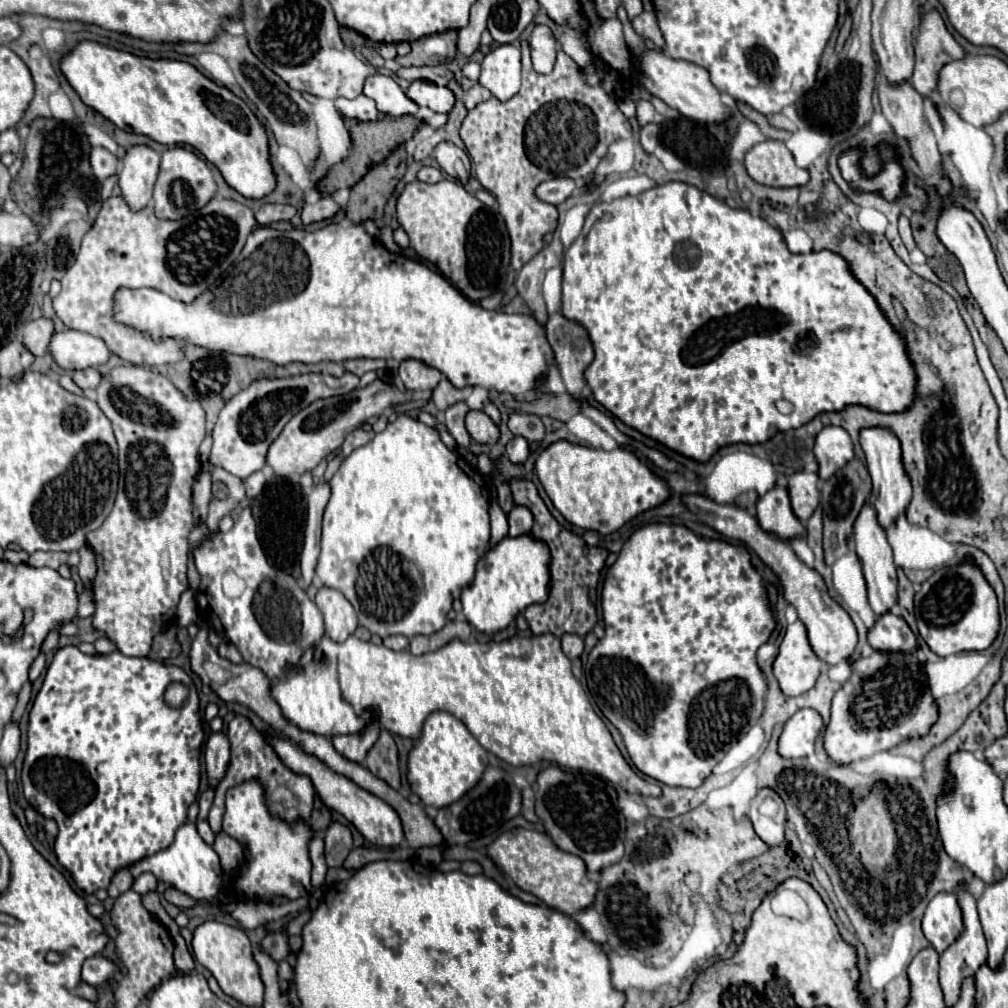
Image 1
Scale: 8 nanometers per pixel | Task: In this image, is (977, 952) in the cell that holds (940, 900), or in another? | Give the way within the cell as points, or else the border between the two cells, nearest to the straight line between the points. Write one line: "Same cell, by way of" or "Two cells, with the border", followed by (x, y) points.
Two cells, with the border (944, 953), (946, 948), (949, 948), (950, 944), (953, 944), (954, 940), (957, 940), (958, 936), (962, 935), (964, 928), (962, 909), (956, 893)

